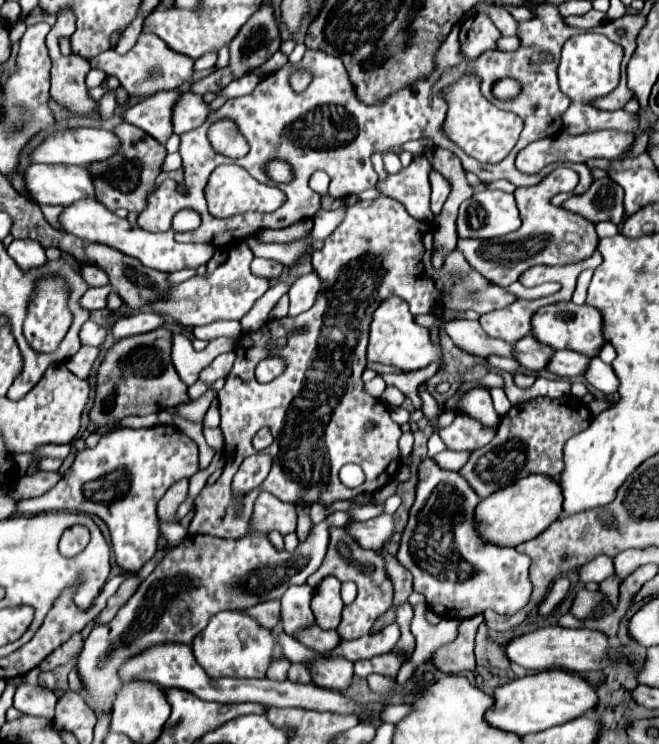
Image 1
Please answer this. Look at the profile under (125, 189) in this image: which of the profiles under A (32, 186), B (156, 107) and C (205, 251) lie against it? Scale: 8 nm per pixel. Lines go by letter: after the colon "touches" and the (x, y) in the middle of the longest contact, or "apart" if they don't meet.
A: touches (92, 181)
B: touches (143, 130)
C: touches (104, 205)

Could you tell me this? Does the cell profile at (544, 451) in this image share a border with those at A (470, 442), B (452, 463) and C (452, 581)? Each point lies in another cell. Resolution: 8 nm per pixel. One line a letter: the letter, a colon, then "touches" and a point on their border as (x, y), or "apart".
A: touches (487, 443)
B: touches (466, 462)
C: touches (469, 485)

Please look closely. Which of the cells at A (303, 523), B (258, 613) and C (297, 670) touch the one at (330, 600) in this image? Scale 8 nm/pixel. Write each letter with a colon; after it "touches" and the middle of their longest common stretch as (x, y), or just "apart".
A: apart
B: apart
C: apart

